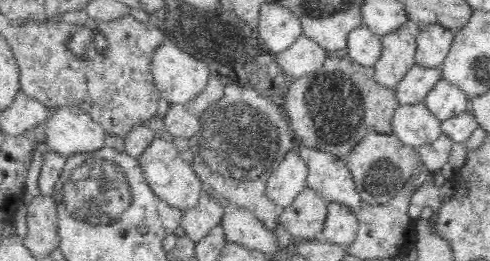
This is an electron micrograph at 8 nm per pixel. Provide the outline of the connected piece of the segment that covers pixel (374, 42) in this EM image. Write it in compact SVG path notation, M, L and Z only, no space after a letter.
M361 25L349 32L346 47L349 51L347 57L356 64L373 68L379 59L382 43L380 36L374 34L367 26Z

